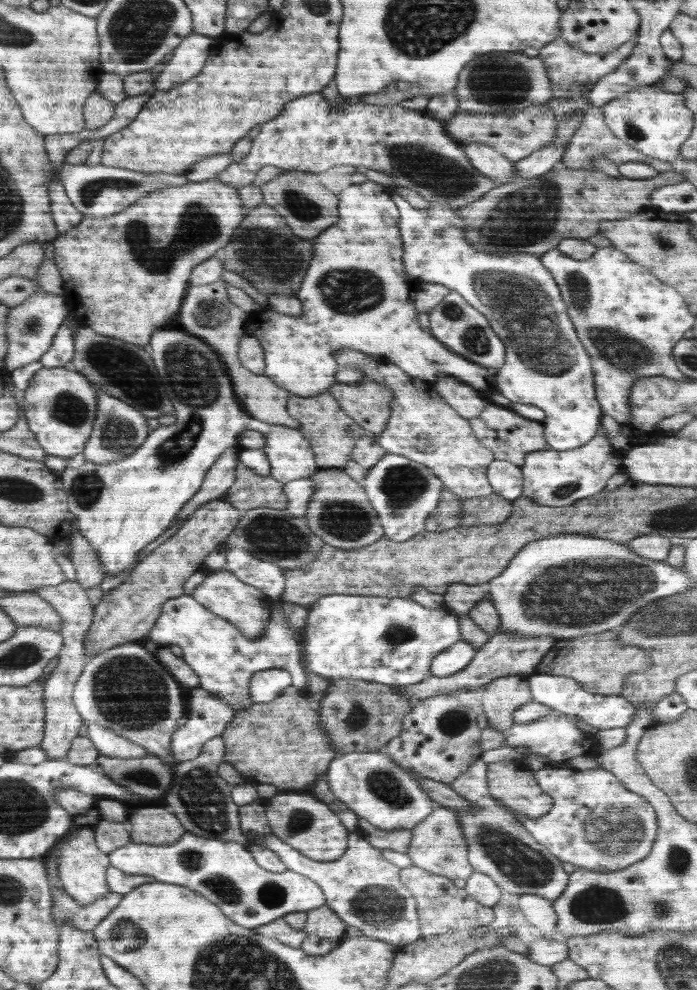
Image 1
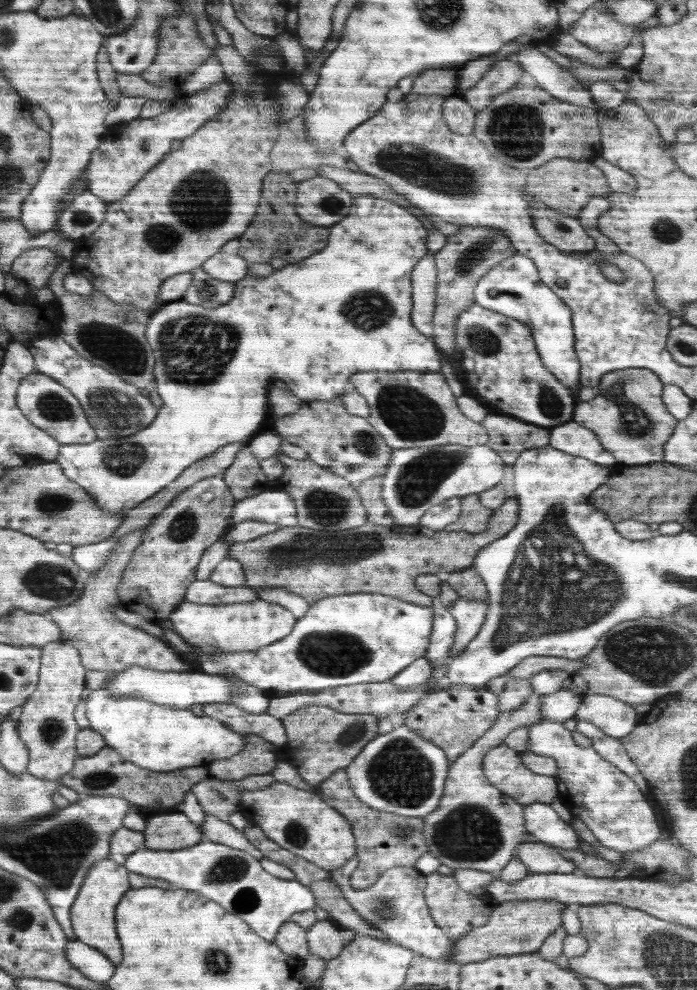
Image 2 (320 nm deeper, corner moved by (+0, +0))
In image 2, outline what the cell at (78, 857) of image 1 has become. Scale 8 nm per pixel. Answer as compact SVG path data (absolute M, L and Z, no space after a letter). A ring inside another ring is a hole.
M103 858L93 866L92 878L88 878L88 886L84 886L84 894L80 894L76 910L71 910L71 925L76 926L75 938L102 951L102 954L105 954L116 967L123 960L123 949L115 926L115 914L124 893L130 888L131 881L127 867L109 858Z

